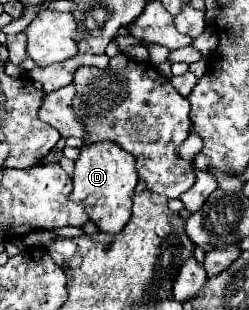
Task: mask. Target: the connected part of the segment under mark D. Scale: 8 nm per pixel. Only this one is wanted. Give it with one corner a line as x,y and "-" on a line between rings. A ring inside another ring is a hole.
98,142
98,144
86,144
80,148
80,156
76,160
76,170
72,174
74,190
70,198
74,202
92,200
86,208
90,220
108,234
120,232
132,214
132,196
134,188
138,184
138,172
134,168
134,158
128,152
122,152
116,144
110,142

